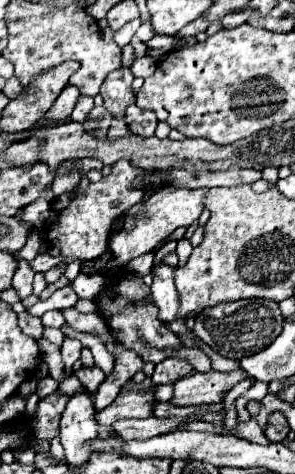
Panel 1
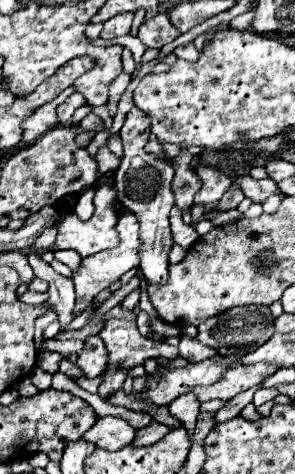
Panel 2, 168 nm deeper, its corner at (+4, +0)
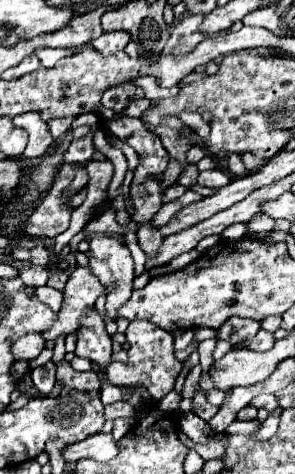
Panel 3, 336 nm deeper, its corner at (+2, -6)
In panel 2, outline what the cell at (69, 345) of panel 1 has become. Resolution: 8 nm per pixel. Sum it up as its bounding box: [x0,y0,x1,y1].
[26,252,76,328]

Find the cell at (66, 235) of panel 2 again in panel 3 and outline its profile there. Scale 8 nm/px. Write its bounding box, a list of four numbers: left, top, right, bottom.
[86,234,134,318]

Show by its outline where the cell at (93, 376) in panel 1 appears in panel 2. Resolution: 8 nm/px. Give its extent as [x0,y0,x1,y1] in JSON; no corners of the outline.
[76,336,108,378]

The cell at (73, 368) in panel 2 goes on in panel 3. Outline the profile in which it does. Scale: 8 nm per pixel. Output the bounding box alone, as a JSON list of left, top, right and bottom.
[101,381,131,405]

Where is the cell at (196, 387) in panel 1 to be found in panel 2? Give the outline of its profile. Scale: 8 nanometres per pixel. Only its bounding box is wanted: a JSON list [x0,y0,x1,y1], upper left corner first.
[194,364,278,402]

